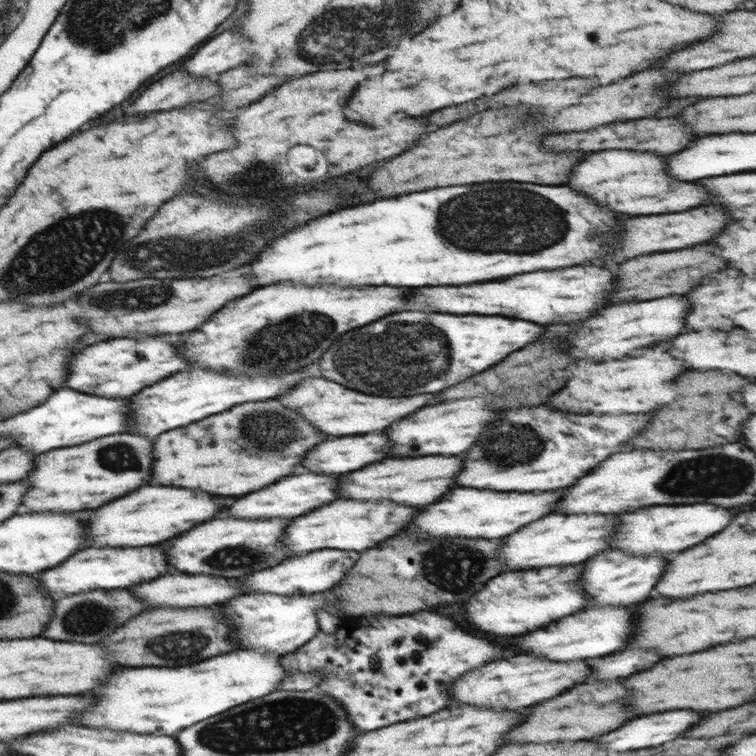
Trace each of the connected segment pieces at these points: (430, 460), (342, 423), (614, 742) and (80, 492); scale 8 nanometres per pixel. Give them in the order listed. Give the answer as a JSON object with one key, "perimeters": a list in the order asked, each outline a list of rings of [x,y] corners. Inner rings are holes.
{"perimeters":[[[[422,456],[402,460],[386,458],[356,472],[338,476],[338,494],[348,500],[392,500],[406,506],[424,506],[432,504],[456,486],[454,476],[460,472],[460,466],[462,462],[458,456]]],[[[308,377],[308,380],[300,381],[300,384],[295,384],[294,388],[284,391],[276,400],[279,400],[286,408],[300,412],[312,426],[316,426],[322,434],[328,434],[328,436],[352,436],[352,434],[368,434],[368,432],[384,430],[392,422],[416,412],[418,408],[438,402],[434,396],[428,396],[428,394],[410,396],[410,398],[408,396],[402,396],[402,398],[368,396],[362,392],[352,392],[322,377]]],[[[672,710],[658,712],[652,716],[642,716],[630,720],[622,728],[616,728],[604,736],[598,736],[602,748],[612,748],[618,752],[640,750],[650,746],[660,746],[676,736],[682,736],[684,730],[694,726],[702,716],[690,710]]],[[[132,434],[106,436],[102,440],[92,440],[90,444],[40,453],[34,459],[33,469],[27,474],[29,490],[25,492],[21,502],[23,508],[18,514],[76,512],[96,508],[100,502],[126,496],[128,492],[146,484],[152,464],[152,442]]]]}

